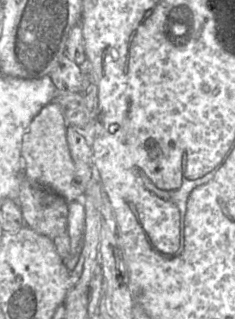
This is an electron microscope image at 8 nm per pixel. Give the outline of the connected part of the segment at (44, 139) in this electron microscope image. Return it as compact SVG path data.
M55 102L46 104L32 119L23 135L21 156L24 176L71 202L82 199L83 196L76 182L75 166L66 140L66 128L67 123L60 106Z

